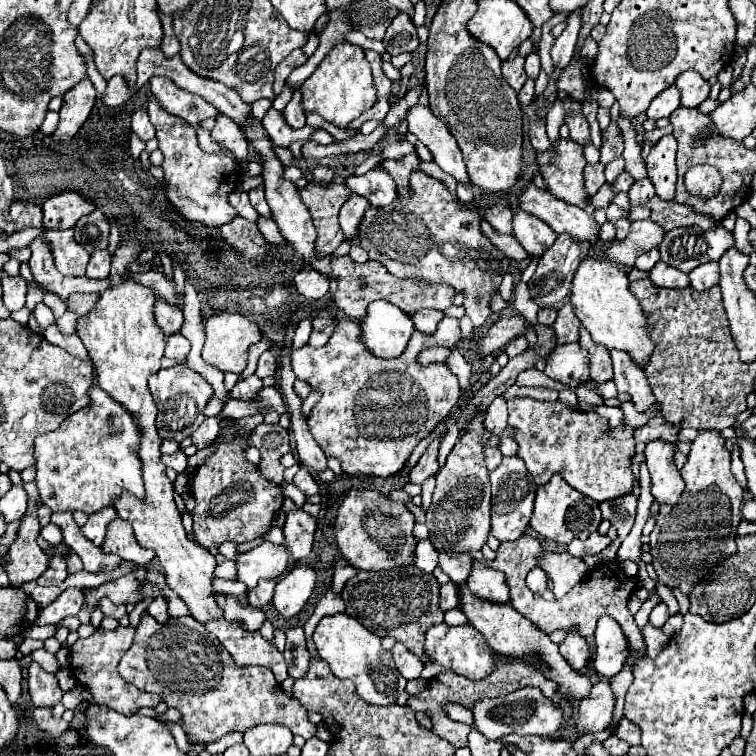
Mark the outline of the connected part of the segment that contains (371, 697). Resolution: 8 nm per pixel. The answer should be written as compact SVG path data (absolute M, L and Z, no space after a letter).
M347 614L325 616L313 632L313 642L319 656L329 664L331 672L337 678L351 680L357 688L357 694L369 704L387 706L387 704L393 704L397 696L405 692L407 680L395 668L391 660L391 652L381 646L381 638L377 634L363 628L363 624L359 624L351 616Z

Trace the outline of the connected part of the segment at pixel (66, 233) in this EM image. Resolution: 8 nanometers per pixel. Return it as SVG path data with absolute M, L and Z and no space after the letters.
M45 230L45 236L53 244L57 270L65 276L85 276L89 254L73 240L73 230Z

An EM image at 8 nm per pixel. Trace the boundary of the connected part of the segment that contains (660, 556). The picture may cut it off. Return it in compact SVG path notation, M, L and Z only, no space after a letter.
M699 430L699 436L691 442L691 452L681 470L681 478L685 482L685 490L679 496L677 504L661 504L655 528L649 536L649 548L657 580L670 589L678 588L685 595L689 595L695 584L699 584L725 558L737 552L735 540L737 540L737 526L741 522L743 488L737 484L735 476L731 474L731 454L725 448L725 440L715 430Z

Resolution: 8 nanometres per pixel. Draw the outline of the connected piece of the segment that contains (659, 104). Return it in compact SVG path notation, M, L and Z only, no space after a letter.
M669 86L667 90L663 90L661 94L657 94L651 102L651 106L647 108L647 116L651 120L657 120L657 118L667 118L675 108L679 108L681 102L679 102L679 90L675 86Z

